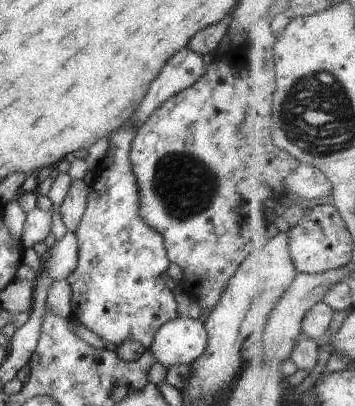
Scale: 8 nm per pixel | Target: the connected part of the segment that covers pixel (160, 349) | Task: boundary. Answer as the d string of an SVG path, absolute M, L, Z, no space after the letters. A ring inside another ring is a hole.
M181 314L156 329L147 350L155 362L167 367L172 364L190 364L202 354L206 343L205 326L198 319Z

